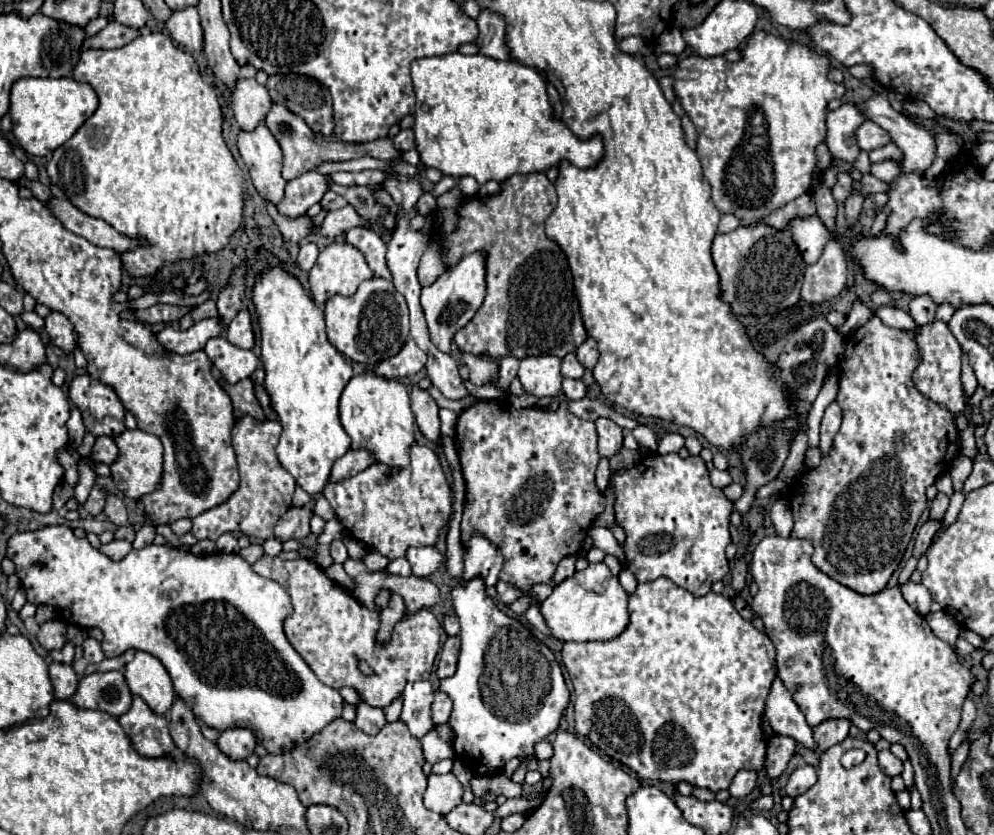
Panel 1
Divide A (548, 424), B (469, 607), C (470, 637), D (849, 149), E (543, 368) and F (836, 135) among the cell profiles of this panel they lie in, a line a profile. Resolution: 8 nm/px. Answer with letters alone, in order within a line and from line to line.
A
B C
D F
E

